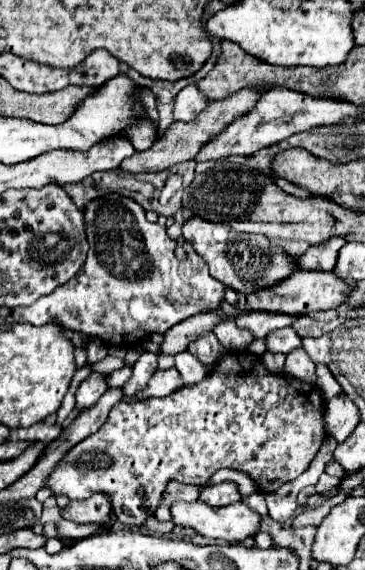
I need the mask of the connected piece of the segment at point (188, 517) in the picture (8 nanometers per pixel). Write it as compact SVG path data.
M176 501L172 505L172 521L176 525L188 525L192 527L196 533L210 537L210 539L222 539L226 543L242 543L246 537L254 537L260 529L260 521L262 517L252 511L244 501L232 503L228 507L208 507L206 503L194 501L194 503L186 503L186 501Z

